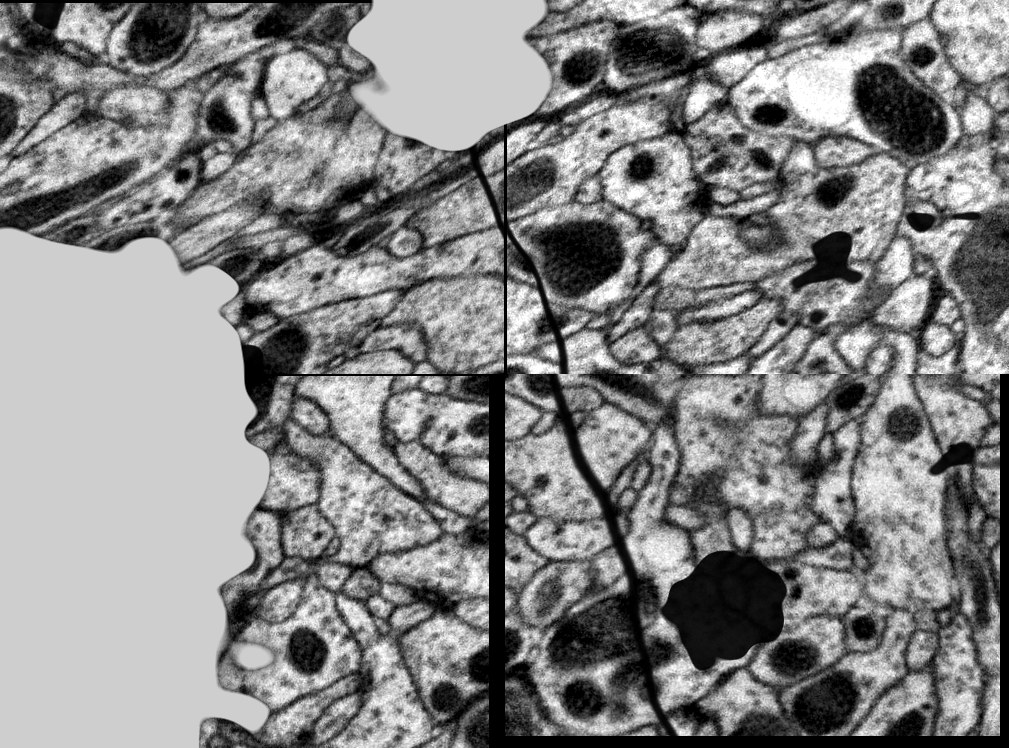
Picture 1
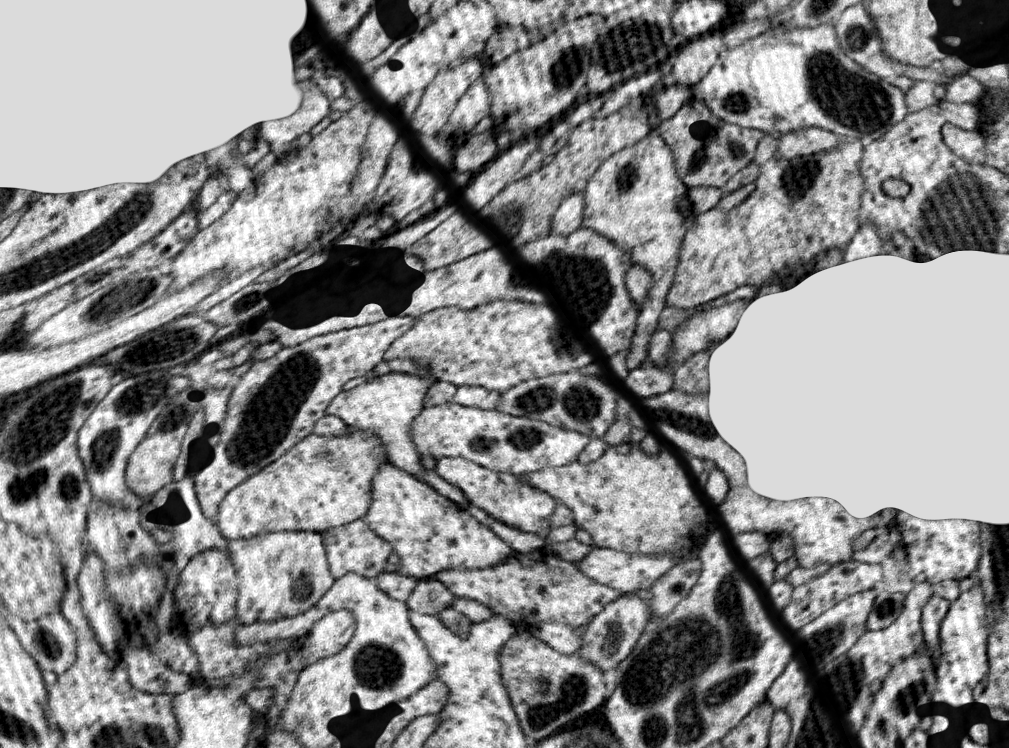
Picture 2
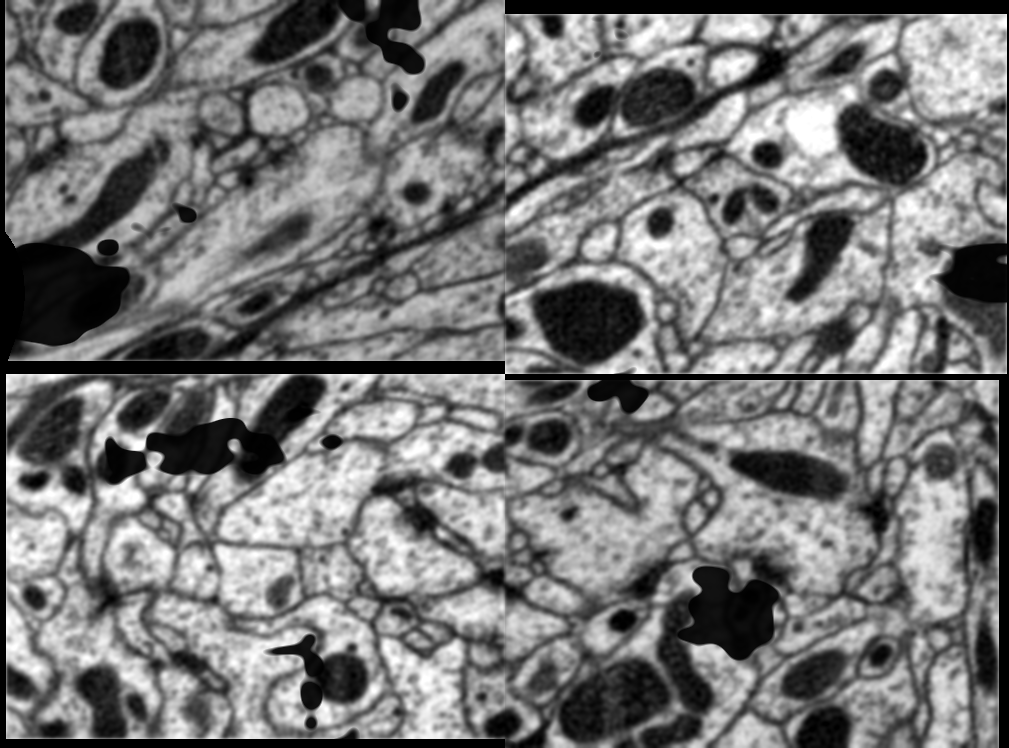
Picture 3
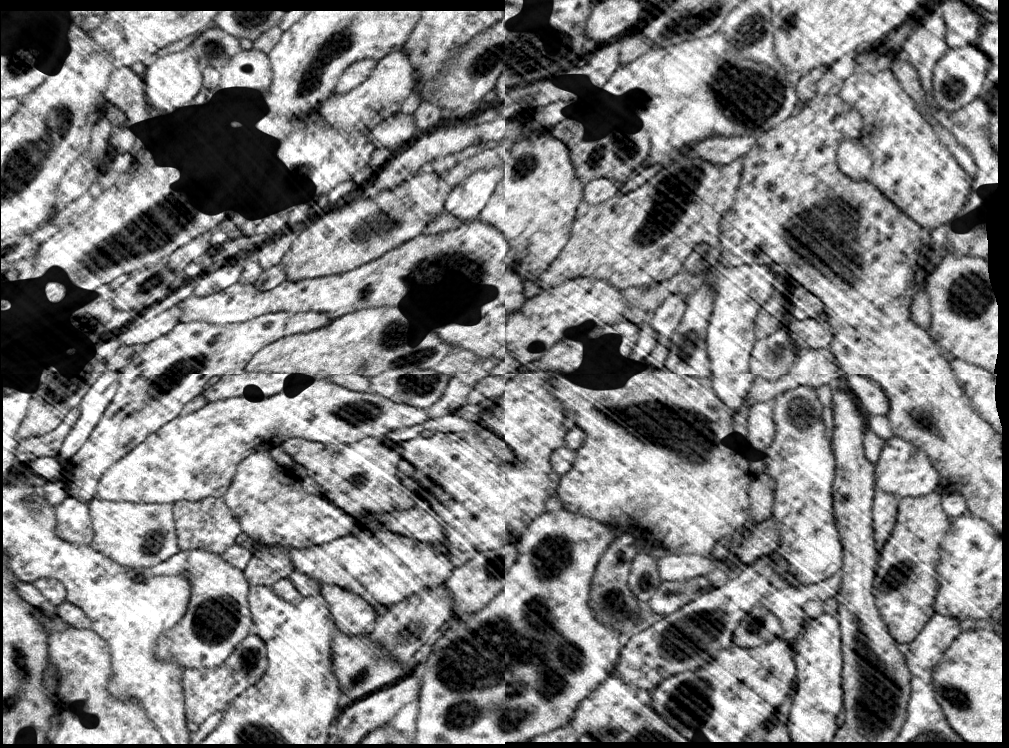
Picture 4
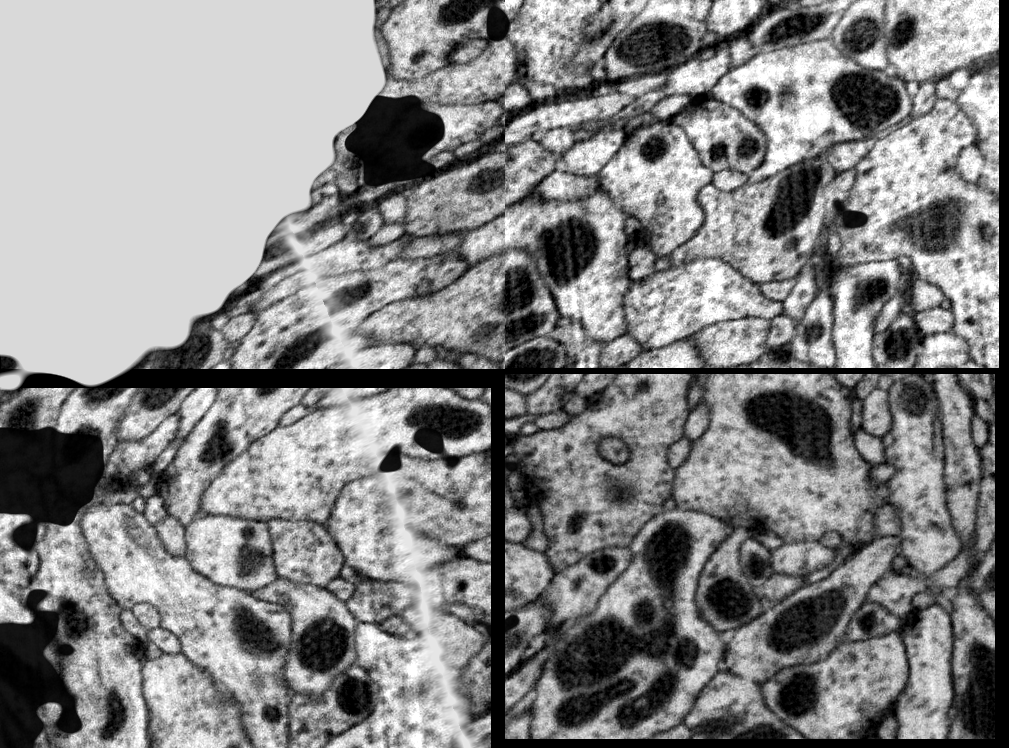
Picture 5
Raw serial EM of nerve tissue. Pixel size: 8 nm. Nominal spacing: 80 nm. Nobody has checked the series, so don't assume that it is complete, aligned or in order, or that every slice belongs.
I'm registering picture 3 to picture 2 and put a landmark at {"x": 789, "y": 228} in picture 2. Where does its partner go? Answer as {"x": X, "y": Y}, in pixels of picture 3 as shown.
{"x": 823, "y": 281}

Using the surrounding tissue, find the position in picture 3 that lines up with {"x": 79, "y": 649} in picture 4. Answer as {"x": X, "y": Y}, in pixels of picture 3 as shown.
{"x": 201, "y": 707}

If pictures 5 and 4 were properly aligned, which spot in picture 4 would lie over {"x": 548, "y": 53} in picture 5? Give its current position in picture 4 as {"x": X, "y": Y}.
{"x": 441, "y": 77}

